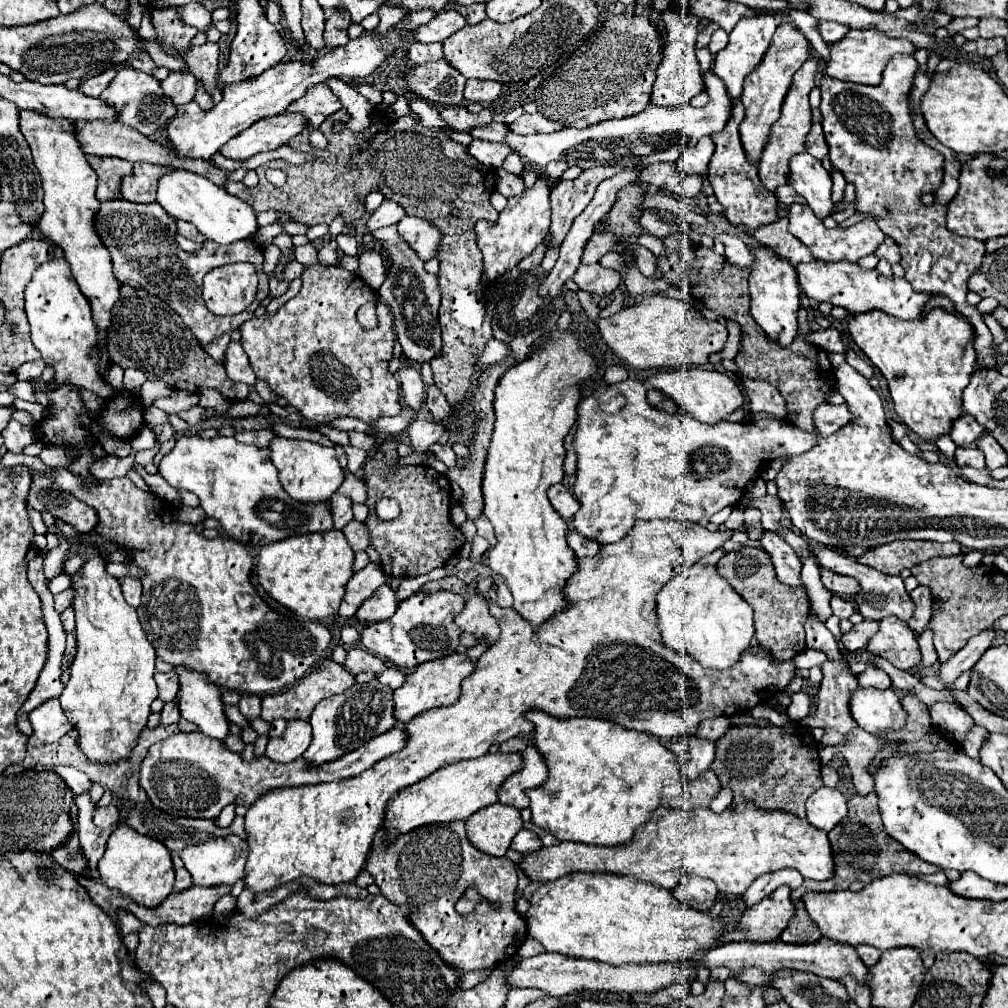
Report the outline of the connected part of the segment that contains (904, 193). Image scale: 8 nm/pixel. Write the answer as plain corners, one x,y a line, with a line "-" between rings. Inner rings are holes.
898,53
888,61
882,73
882,83
876,87
828,81
828,77
822,77
820,111
824,117
822,127
828,143
828,157
832,165
842,171
846,181
854,183
858,211
872,215
880,229
898,241
902,249
900,265
904,267
910,285
916,291
950,297
956,313
964,315
974,327
976,365
996,367
998,355
992,333
986,327
982,313
966,301
968,277
980,267
986,247
982,241
950,233
946,229
944,205
920,203
922,193
934,193
942,185
944,155
922,143
912,129
908,95
916,69
918,63
914,55
-
910,233
914,233
914,241
910,241

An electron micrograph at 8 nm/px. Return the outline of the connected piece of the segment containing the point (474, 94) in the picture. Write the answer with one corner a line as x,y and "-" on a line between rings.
468,79
466,89
464,89
464,97
466,97
466,101
486,103
486,101
494,101
500,95
500,89
502,89
502,85
498,81

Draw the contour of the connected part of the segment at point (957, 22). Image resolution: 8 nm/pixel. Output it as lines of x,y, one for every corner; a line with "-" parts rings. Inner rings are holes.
954,17
948,25
946,25
946,31
950,35
956,35
960,33
962,29
968,29
968,27
976,27
978,25
978,19
976,17

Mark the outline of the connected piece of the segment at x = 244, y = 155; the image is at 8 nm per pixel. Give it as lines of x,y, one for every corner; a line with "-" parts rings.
282,113
280,117
266,117
264,121
252,125
252,129
240,133
240,137
232,137
232,141
228,141
220,153
228,159
244,161
256,153
278,149
306,127
308,119
304,113

